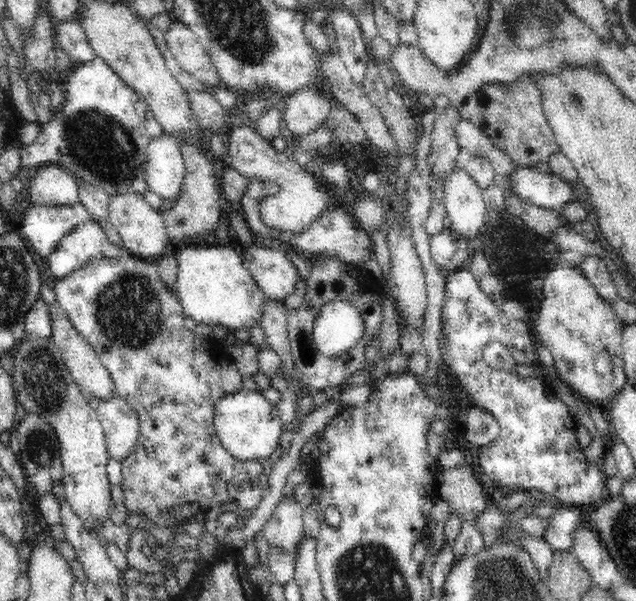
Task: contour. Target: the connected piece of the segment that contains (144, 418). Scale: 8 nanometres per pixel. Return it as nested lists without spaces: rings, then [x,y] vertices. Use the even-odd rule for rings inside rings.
[[[98,255],[92,257],[86,265],[76,271],[73,271],[69,276],[62,279],[56,279],[54,283],[54,293],[56,294],[58,305],[64,309],[72,323],[73,329],[84,338],[99,355],[101,363],[112,374],[114,383],[122,398],[128,405],[139,415],[140,420],[140,435],[138,436],[137,444],[131,451],[128,459],[121,463],[121,487],[125,494],[124,502],[129,510],[129,514],[141,514],[140,511],[146,512],[146,517],[154,520],[157,526],[162,528],[170,528],[177,524],[194,518],[197,513],[206,514],[208,511],[221,503],[228,503],[234,499],[240,498],[244,486],[249,486],[250,483],[256,484],[264,473],[264,467],[258,461],[240,461],[236,459],[223,445],[212,425],[215,416],[215,407],[218,400],[229,393],[242,391],[243,377],[236,364],[232,361],[226,347],[219,346],[211,339],[203,336],[198,336],[192,330],[185,327],[185,311],[181,301],[179,300],[175,284],[168,285],[162,278],[159,272],[159,267],[155,261],[145,262],[142,259],[135,259],[132,255],[114,255],[114,257],[106,257]]]

